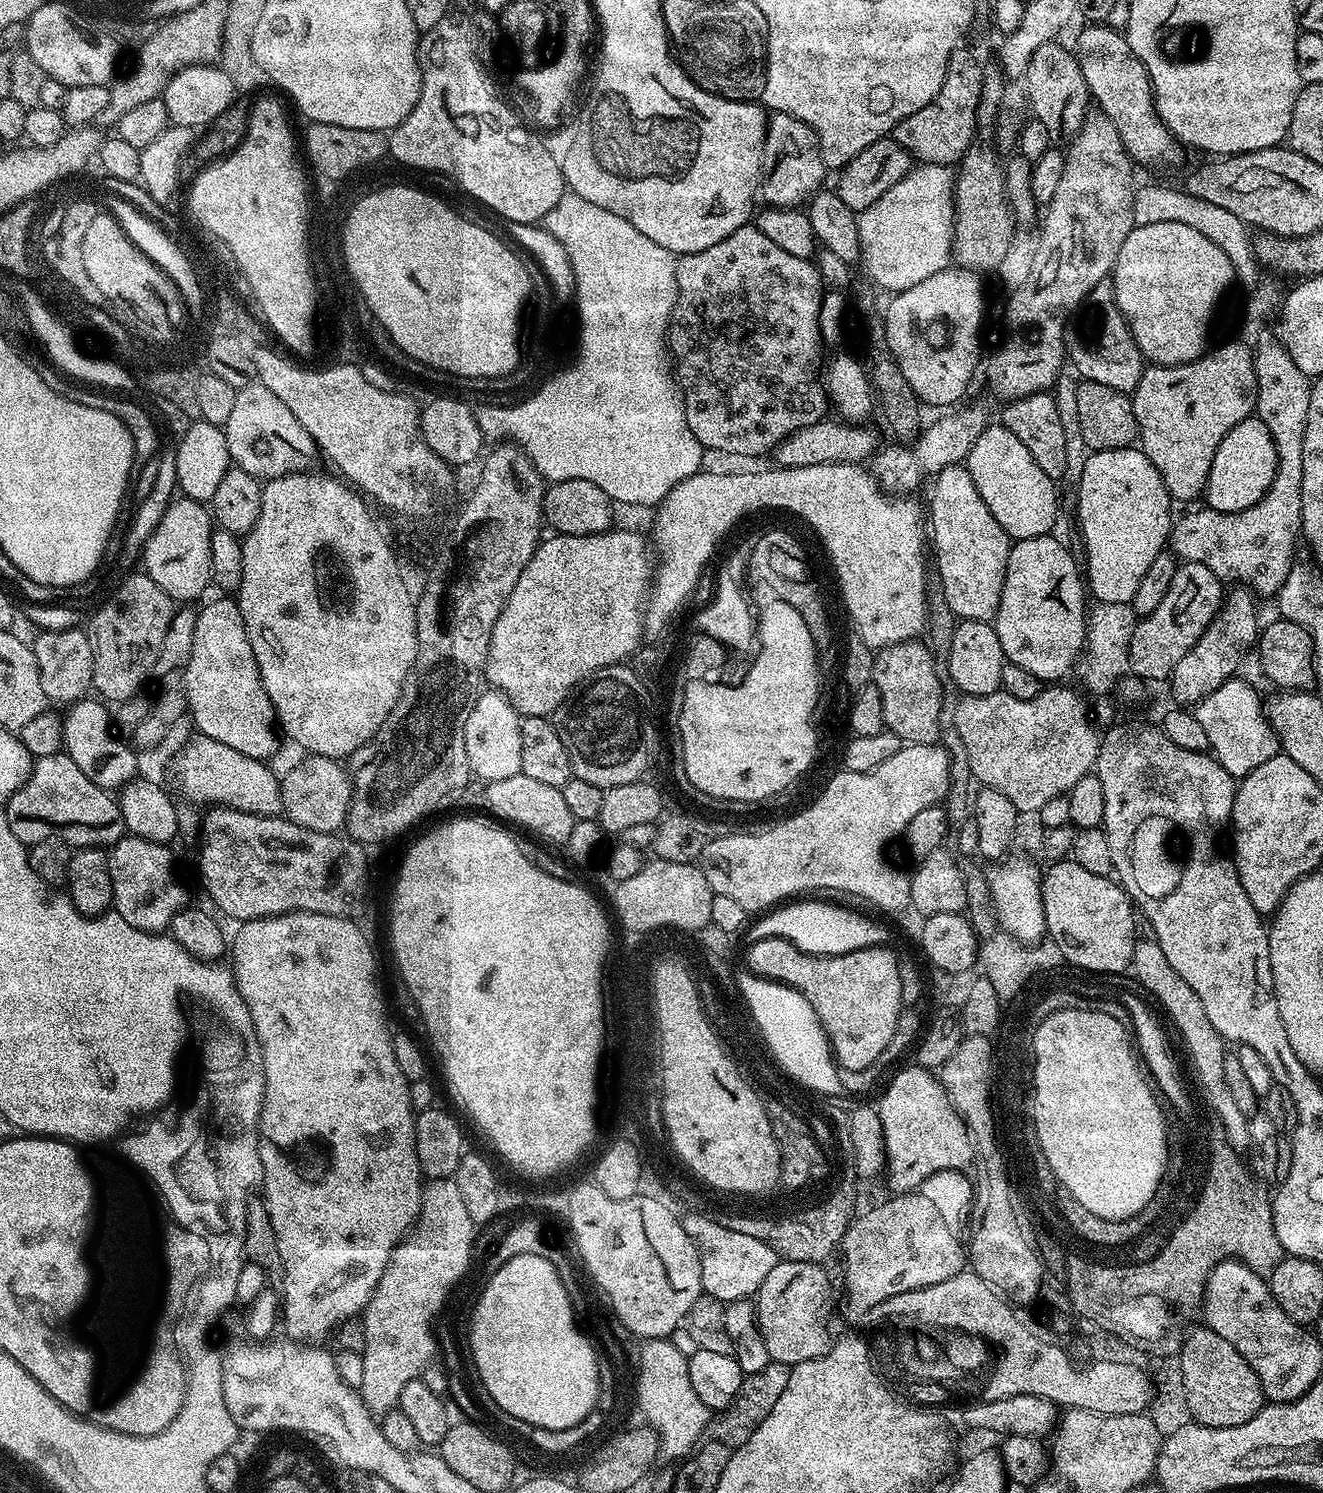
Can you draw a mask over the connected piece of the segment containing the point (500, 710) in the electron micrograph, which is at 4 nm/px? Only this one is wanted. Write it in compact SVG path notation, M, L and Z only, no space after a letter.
M495 690L481 691L472 704L470 714L464 720L464 741L466 758L471 775L480 782L498 778L514 778L521 772L522 734L520 733L519 712Z

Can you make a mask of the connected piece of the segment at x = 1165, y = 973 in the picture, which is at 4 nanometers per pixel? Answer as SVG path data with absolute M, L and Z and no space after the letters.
M1146 922L1141 923L1138 932L1141 937L1146 936L1148 940L1140 938L1136 941L1132 955L1131 975L1136 975L1137 982L1164 1007L1165 1014L1172 1019L1177 1034L1184 1039L1184 1048L1188 1051L1188 1060L1192 1063L1193 1070L1196 1071L1196 1080L1204 1091L1203 1103L1213 1107L1215 1119L1224 1128L1229 1145L1237 1150L1244 1150L1252 1140L1252 1132L1248 1129L1249 1117L1244 1116L1242 1110L1238 1110L1234 1097L1230 1094L1230 1086L1226 1084L1224 1065L1226 1041L1218 1034L1218 1030L1214 1030L1210 1018L1206 1018L1206 1009L1202 1006L1198 994L1194 994L1194 990L1186 986L1182 974L1178 974L1178 970L1174 970L1174 966L1166 962L1166 954L1162 954L1160 943L1154 938L1148 938L1152 936L1150 925Z

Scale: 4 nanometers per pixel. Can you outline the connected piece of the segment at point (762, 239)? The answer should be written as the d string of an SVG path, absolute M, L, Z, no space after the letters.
M745 226L734 230L722 242L714 242L714 246L706 250L698 250L694 254L686 254L676 261L676 306L672 310L670 321L670 356L674 361L674 372L678 377L680 393L684 395L686 422L698 438L698 442L706 450L712 448L716 452L729 452L732 456L764 456L775 450L787 436L802 430L806 426L814 426L814 422L825 419L830 412L830 401L822 383L822 361L825 359L826 341L821 336L819 326L819 310L826 291L826 284L821 279L820 269L812 260L794 258L782 250L762 234L754 226Z

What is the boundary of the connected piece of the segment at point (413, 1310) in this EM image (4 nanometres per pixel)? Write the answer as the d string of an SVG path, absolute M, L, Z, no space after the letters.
M436 1178L431 1182L425 1183L422 1188L422 1203L420 1205L420 1214L414 1225L409 1231L408 1235L397 1244L396 1249L392 1252L392 1256L388 1259L388 1265L383 1272L382 1278L379 1280L378 1286L372 1292L371 1298L368 1300L367 1306L361 1315L360 1321L365 1333L365 1349L361 1352L362 1360L362 1382L358 1389L360 1397L363 1399L364 1404L369 1411L376 1416L382 1416L384 1413L389 1412L391 1409L395 1409L400 1403L400 1395L402 1394L403 1387L406 1386L406 1382L417 1379L421 1375L420 1372L428 1363L431 1362L432 1356L437 1355L438 1352L438 1336L434 1331L434 1324L432 1328L432 1319L440 1312L440 1307L448 1300L448 1295L452 1292L452 1287L463 1278L468 1272L468 1263L472 1260L472 1243L476 1240L476 1232L478 1232L477 1225L472 1223L470 1214L466 1211L466 1202L462 1202L462 1194L458 1194L458 1186L455 1179L452 1178Z

